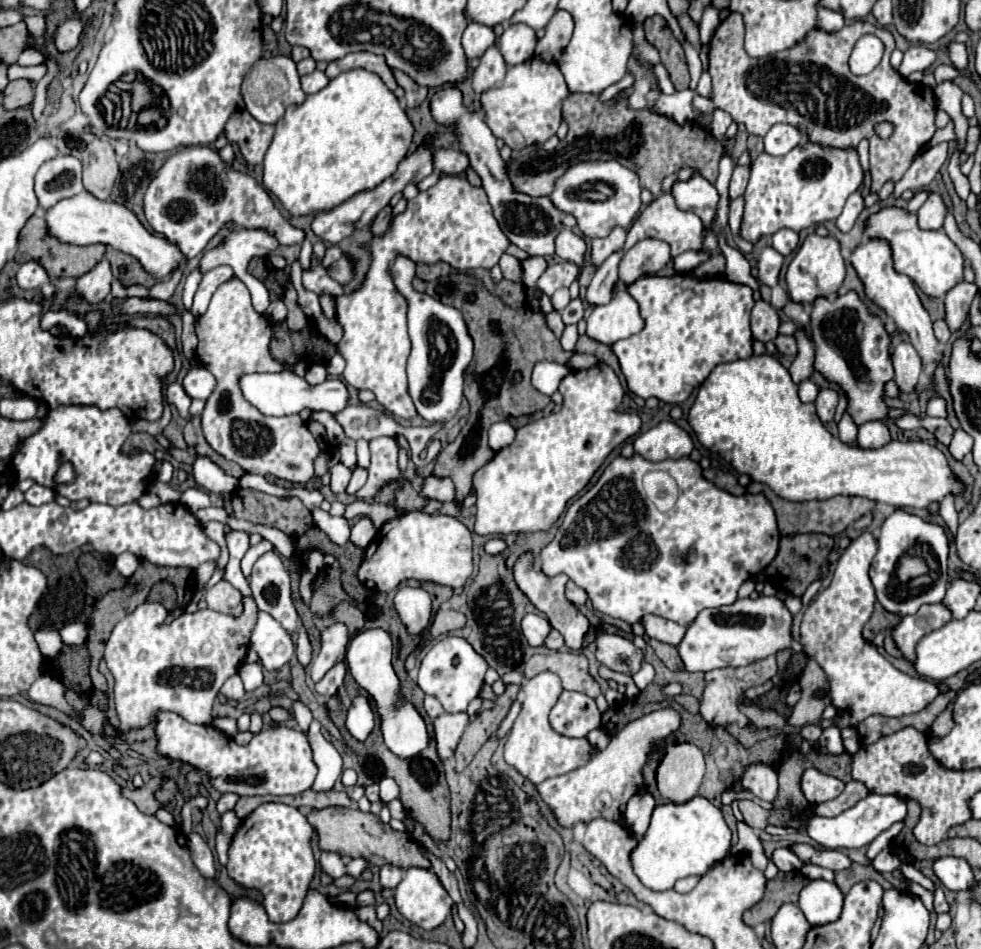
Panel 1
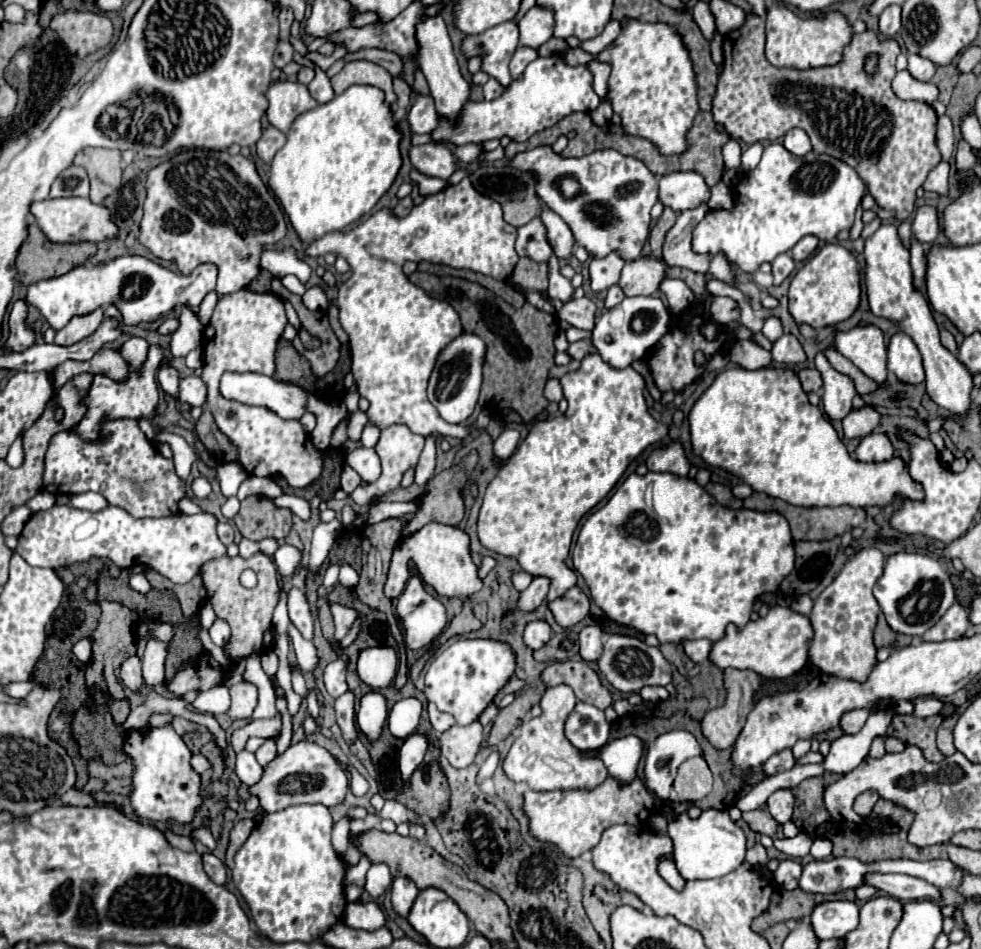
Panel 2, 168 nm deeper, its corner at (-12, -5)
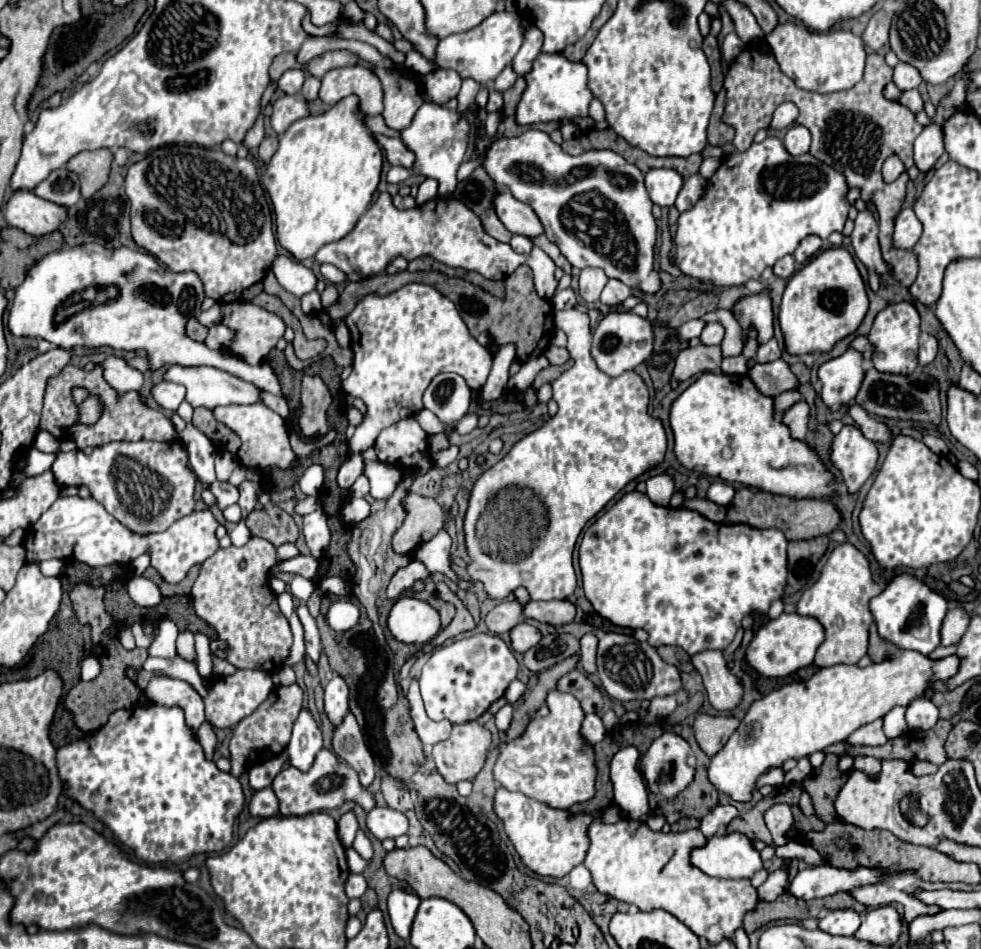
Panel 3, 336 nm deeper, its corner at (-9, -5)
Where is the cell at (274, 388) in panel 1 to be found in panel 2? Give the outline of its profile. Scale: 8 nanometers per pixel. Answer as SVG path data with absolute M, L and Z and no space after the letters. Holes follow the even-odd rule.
M224 373L220 377L220 393L222 393L222 397L226 397L230 401L266 407L282 419L298 419L304 413L304 403L306 403L306 391L300 389L298 385L282 383L282 381L276 381L276 379L272 379L268 375L260 375L260 373Z

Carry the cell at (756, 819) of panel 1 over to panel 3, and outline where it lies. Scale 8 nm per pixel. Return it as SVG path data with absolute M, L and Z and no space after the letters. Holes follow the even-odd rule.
M755 807L755 811L751 813L751 815L741 815L741 817L737 817L729 827L727 827L727 831L741 831L741 833L745 833L747 837L757 837L757 839L761 839L761 841L765 841L767 845L771 845L773 843L773 839L771 839L771 833L769 833L769 829L765 829L765 821L763 821L763 815L761 815L761 811L757 811L757 807Z

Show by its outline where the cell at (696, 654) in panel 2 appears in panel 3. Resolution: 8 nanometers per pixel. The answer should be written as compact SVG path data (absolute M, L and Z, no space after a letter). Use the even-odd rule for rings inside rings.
M707 649L707 651L695 653L691 661L693 661L693 667L701 673L703 685L707 689L707 697L715 709L725 711L739 705L743 687L739 685L735 675L727 669L727 663L721 651Z

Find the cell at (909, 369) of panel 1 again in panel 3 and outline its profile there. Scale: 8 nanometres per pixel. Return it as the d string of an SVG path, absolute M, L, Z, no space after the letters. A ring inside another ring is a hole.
M901 301L887 305L877 317L869 331L869 341L875 345L873 365L881 373L895 373L895 375L907 375L913 373L919 365L917 361L917 349L919 349L919 313L913 305L913 301Z

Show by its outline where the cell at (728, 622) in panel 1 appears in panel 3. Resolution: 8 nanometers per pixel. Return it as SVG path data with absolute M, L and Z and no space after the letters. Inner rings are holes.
M783 613L777 619L765 623L755 633L755 637L745 649L745 659L749 667L753 667L757 673L765 677L787 677L797 669L813 663L815 649L821 645L821 641L823 641L823 625L819 625L819 621L799 613Z

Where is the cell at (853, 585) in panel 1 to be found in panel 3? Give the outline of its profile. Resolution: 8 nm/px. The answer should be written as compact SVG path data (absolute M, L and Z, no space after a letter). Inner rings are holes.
M851 543L837 545L823 567L819 581L809 587L797 603L799 615L815 617L825 627L825 645L823 649L818 648L815 654L815 665L818 668L841 663L855 665L867 653L869 625L873 621L873 615L869 611L869 599L879 593L881 587L873 581L867 557Z

